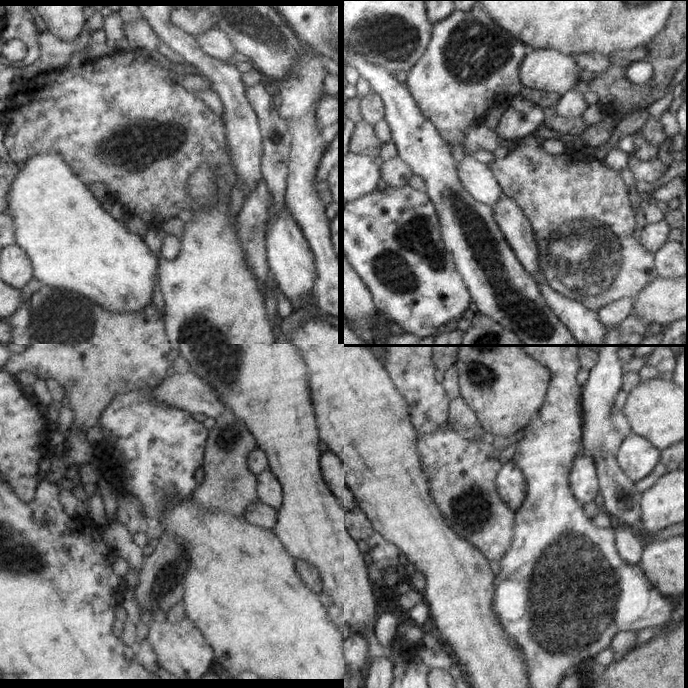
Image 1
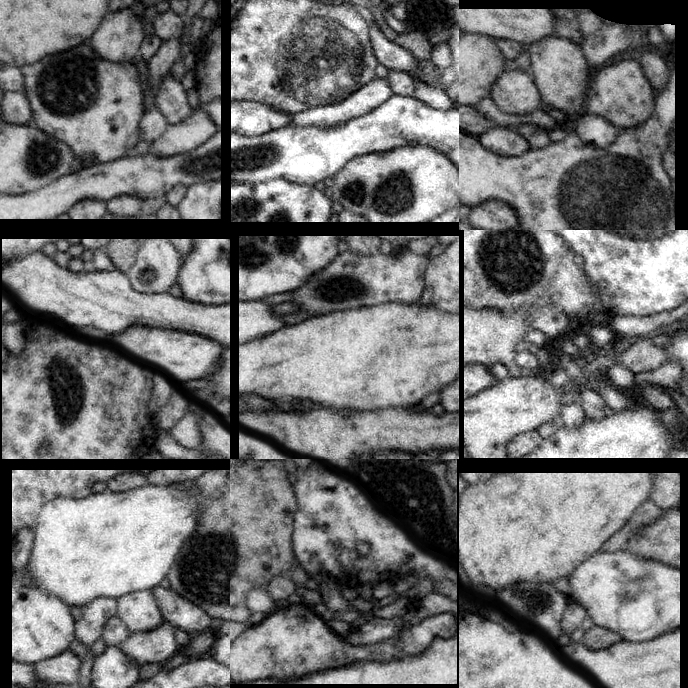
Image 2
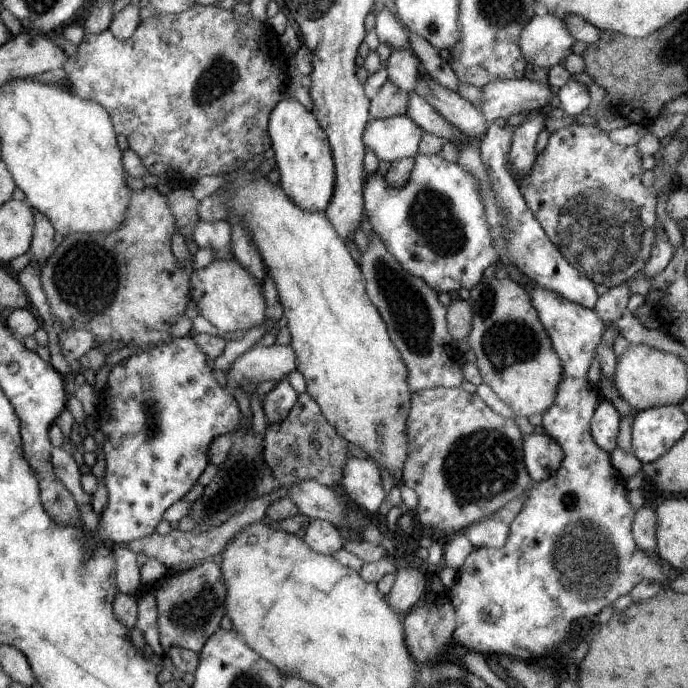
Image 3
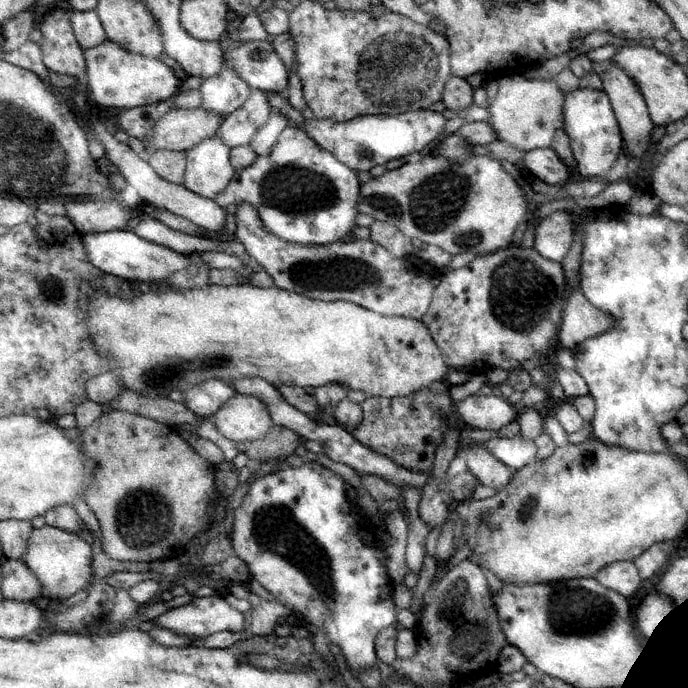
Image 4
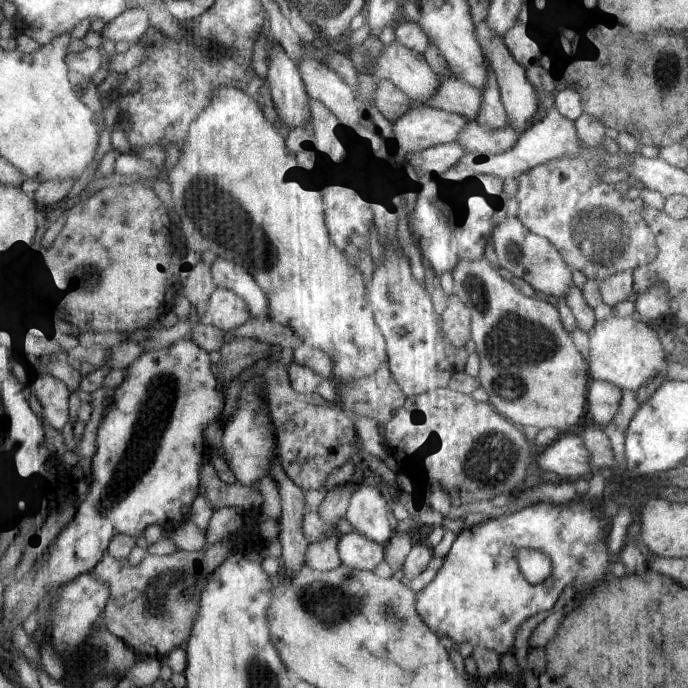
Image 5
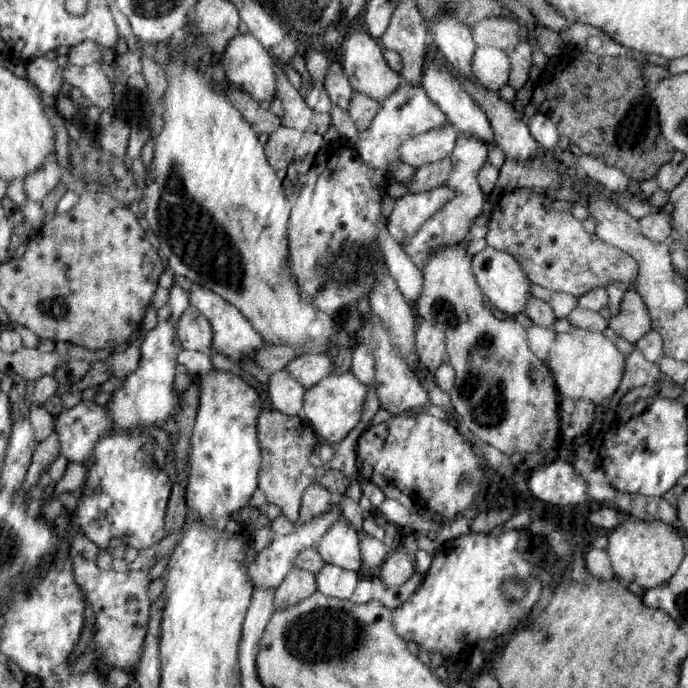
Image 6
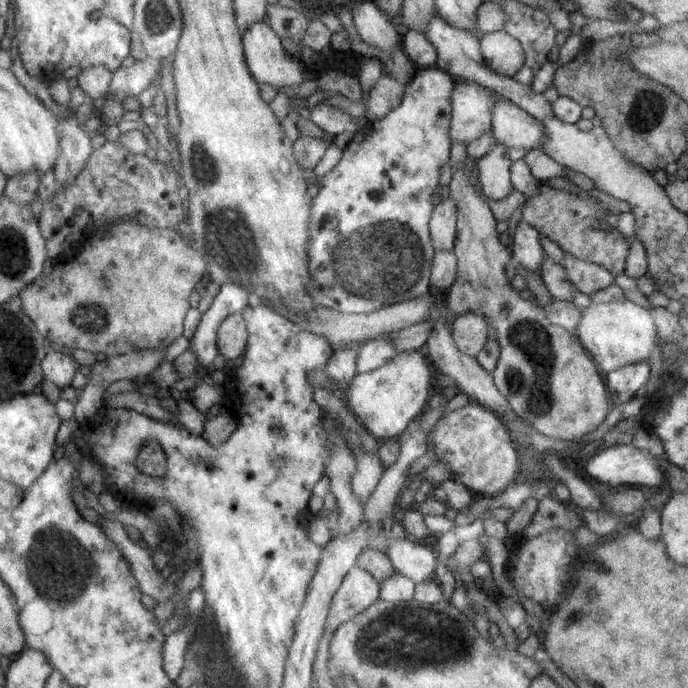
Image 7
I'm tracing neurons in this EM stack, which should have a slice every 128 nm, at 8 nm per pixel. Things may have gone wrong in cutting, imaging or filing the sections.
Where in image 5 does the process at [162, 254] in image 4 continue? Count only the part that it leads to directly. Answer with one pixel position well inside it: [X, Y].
[292, 101]

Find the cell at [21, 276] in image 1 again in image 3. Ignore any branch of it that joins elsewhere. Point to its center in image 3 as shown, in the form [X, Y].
[13, 223]

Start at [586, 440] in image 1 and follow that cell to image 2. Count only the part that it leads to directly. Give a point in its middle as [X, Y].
[394, 55]

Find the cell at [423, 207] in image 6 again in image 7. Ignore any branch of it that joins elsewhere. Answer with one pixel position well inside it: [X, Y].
[443, 226]

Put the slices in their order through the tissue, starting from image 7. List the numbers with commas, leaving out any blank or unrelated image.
7, 6, 5, 4, 3, 2, 1

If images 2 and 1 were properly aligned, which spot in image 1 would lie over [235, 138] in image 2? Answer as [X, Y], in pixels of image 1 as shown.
[483, 206]

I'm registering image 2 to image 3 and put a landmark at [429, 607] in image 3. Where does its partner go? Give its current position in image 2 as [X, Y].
[621, 357]

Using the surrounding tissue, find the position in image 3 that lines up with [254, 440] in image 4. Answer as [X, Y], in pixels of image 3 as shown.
[214, 325]

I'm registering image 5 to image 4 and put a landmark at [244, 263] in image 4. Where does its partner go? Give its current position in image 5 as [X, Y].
[354, 216]

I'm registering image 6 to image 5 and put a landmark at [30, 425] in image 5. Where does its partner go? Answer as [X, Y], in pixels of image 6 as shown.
[2, 439]

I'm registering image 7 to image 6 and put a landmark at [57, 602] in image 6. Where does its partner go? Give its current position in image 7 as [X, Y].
[117, 615]

